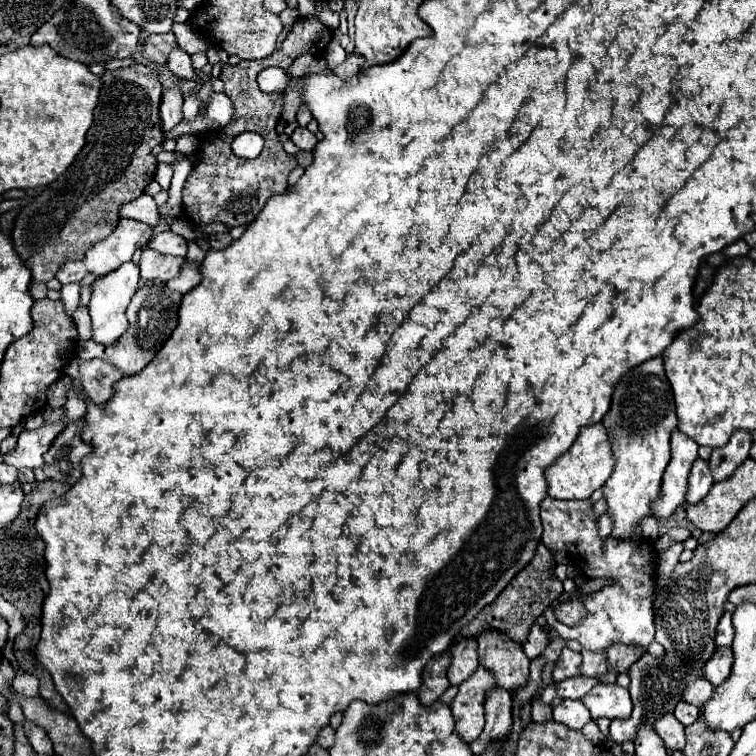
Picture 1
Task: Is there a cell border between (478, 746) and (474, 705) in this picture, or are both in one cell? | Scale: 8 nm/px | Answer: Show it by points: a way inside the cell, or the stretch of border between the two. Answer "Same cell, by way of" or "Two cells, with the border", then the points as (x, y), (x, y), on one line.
Two cells, with the border (470, 743), (477, 740), (478, 736), (482, 733), (485, 726), (486, 698), (491, 691), (498, 687)

